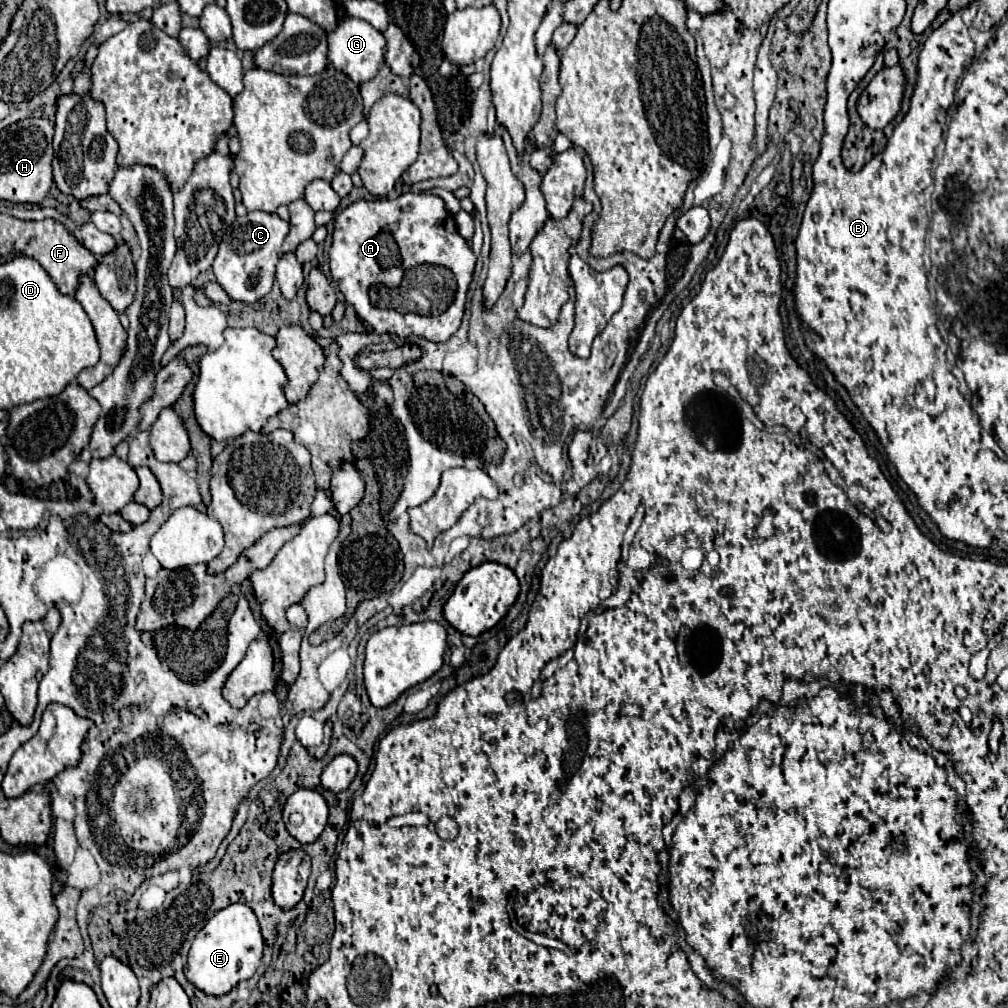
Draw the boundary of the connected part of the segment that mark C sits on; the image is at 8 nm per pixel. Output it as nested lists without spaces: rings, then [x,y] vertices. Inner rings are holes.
[[[250,212],[244,218],[236,218],[232,222],[212,264],[216,282],[226,290],[230,300],[256,302],[270,292],[276,274],[276,262],[280,258],[280,246],[288,234],[288,228],[290,224],[280,220],[278,214],[266,212]]]

